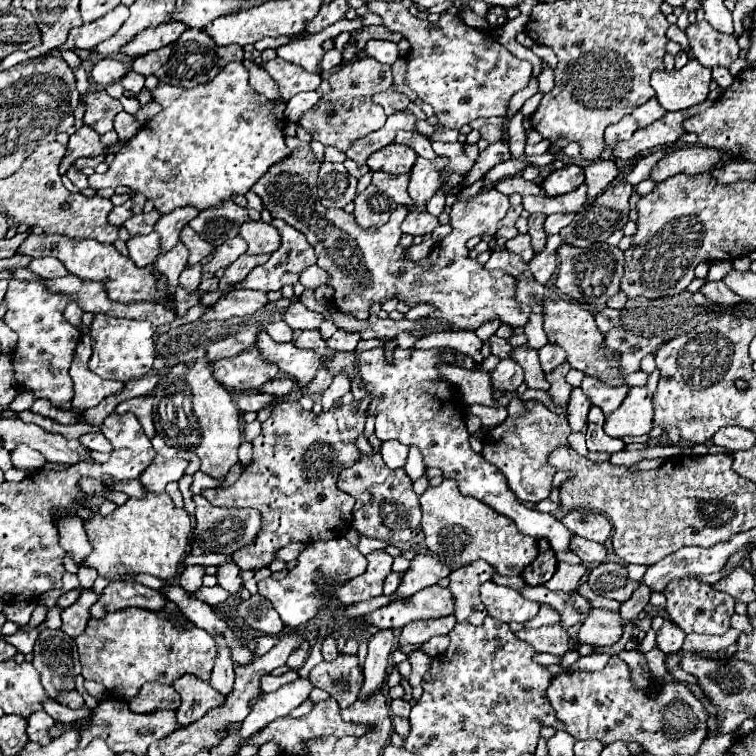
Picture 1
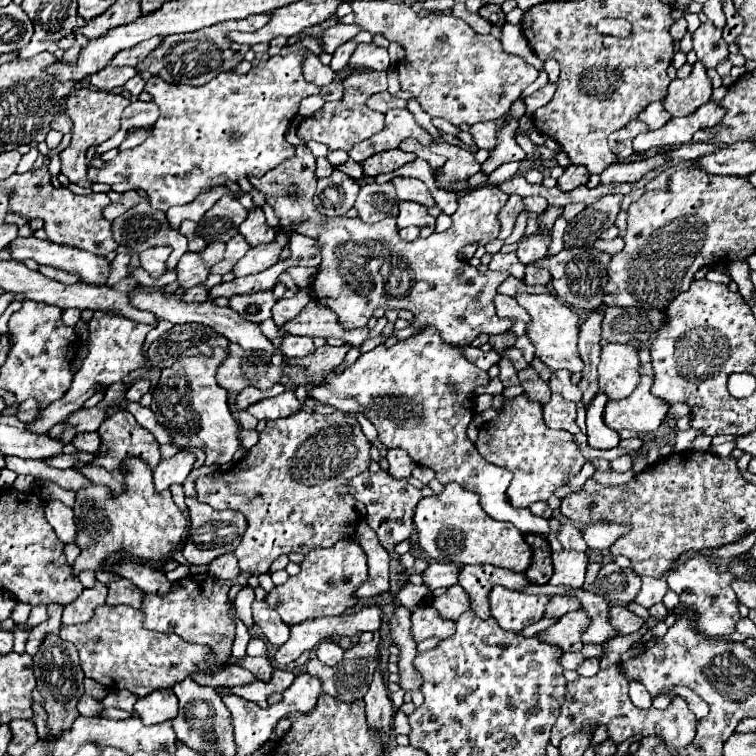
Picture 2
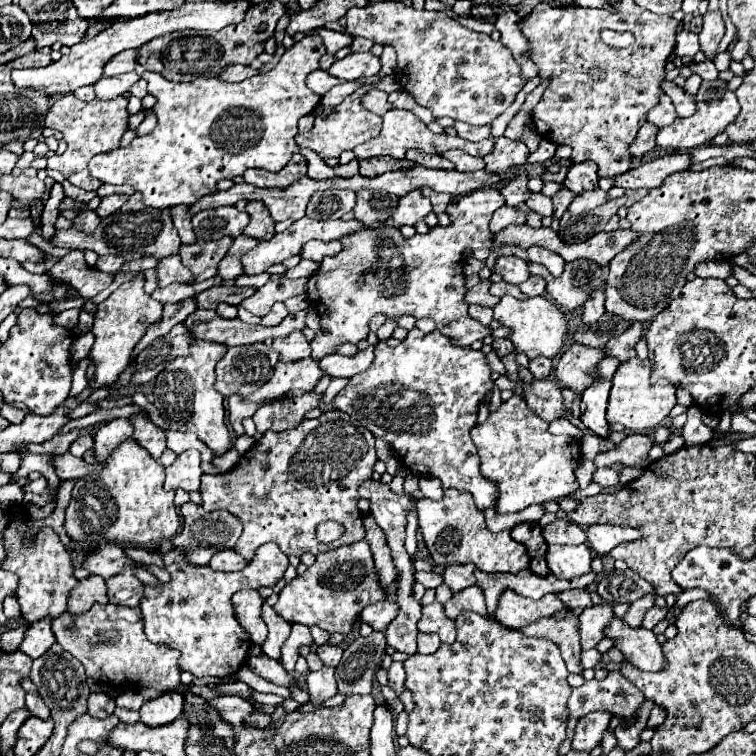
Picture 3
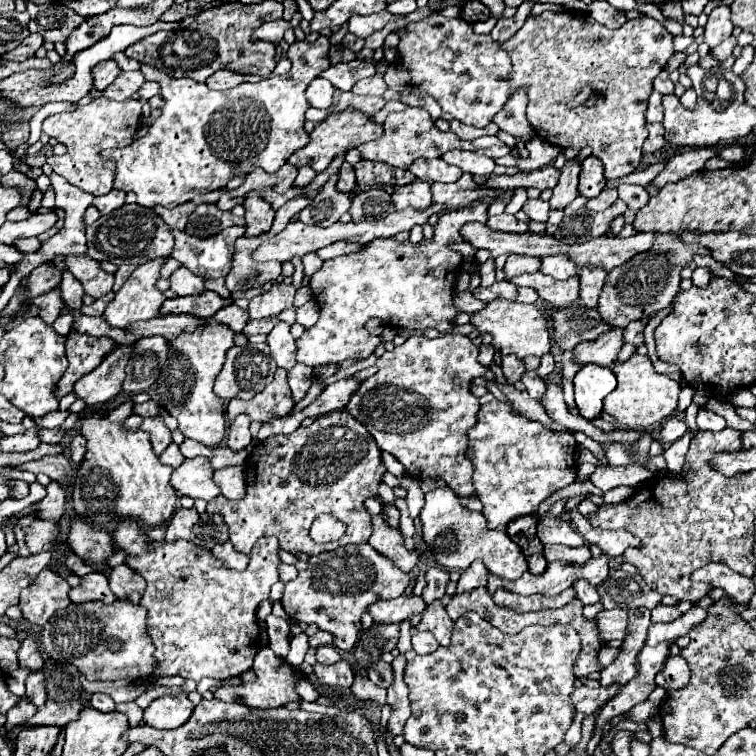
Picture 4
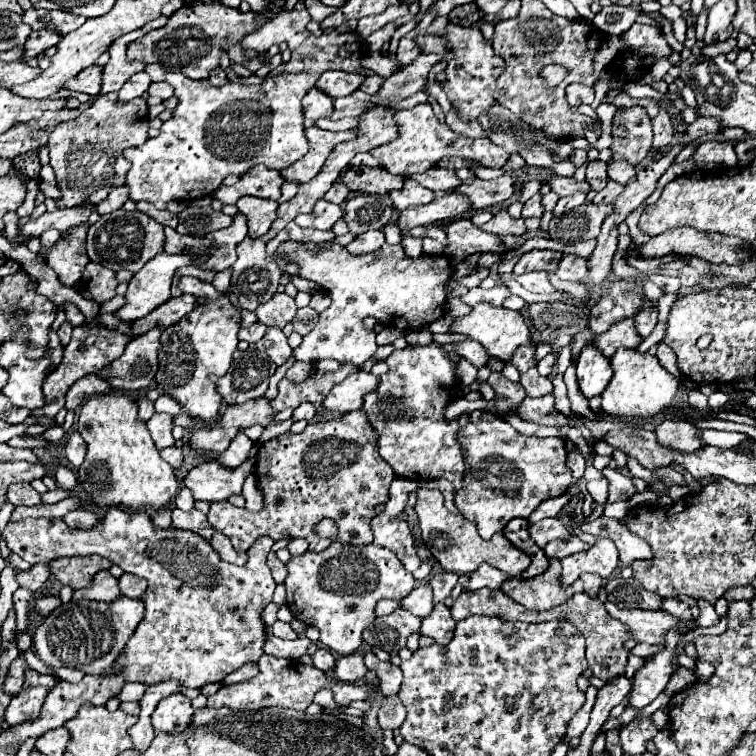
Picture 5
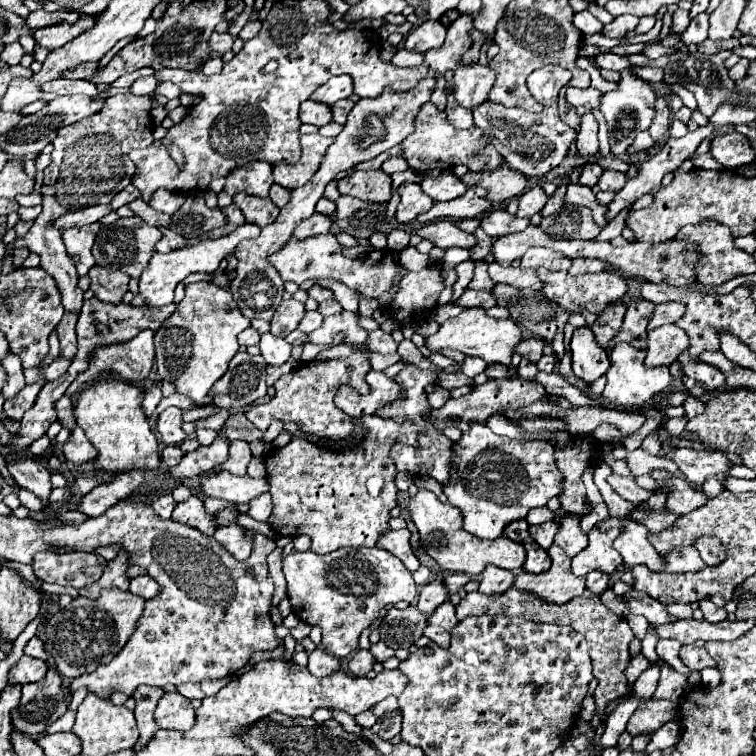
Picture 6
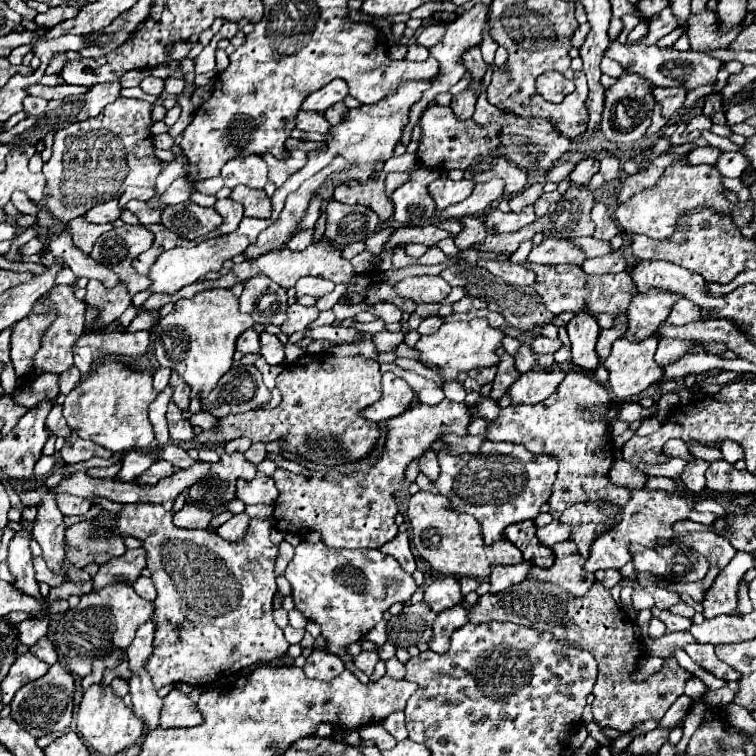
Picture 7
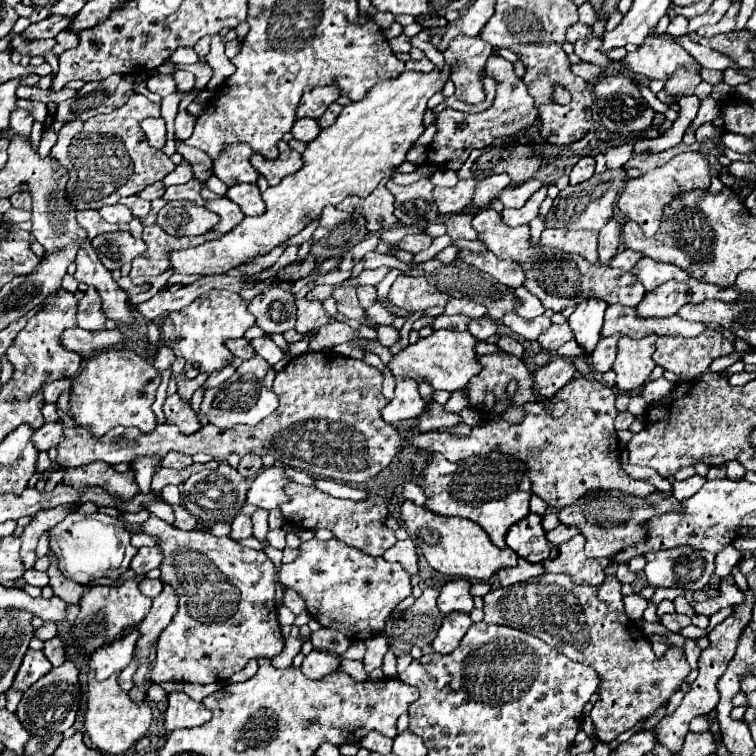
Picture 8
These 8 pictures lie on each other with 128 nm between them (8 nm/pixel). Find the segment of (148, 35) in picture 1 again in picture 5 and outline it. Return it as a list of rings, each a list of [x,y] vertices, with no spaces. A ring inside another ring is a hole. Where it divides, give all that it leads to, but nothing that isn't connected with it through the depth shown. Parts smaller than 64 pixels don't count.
[[[92,64],[84,72],[80,72],[76,78],[66,82],[66,88],[72,92],[86,92],[90,96],[100,94],[100,84],[102,84],[102,66]]]

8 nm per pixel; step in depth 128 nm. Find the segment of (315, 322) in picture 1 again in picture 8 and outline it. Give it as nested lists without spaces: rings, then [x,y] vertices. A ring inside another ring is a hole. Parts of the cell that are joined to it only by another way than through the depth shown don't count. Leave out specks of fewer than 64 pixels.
[[[246,338],[228,340],[226,346],[228,346],[228,350],[230,350],[234,356],[240,356],[242,360],[246,360],[246,358],[254,358],[254,356],[256,356],[256,352],[254,352],[250,340],[246,340]]]

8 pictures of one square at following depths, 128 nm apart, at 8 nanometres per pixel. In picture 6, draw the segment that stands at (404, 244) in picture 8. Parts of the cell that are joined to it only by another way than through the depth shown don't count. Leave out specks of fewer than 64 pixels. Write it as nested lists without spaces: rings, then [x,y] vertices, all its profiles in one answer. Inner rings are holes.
[[[454,220],[428,222],[428,224],[420,226],[414,232],[418,232],[422,238],[432,240],[442,250],[448,250],[448,248],[466,248],[466,250],[470,250],[470,248],[474,248],[478,244],[476,236],[460,230]]]

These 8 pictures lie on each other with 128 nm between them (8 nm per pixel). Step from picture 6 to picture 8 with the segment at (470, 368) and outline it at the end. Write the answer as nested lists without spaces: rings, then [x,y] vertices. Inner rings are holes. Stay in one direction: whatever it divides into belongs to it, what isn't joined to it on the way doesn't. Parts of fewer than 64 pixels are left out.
[[[500,352],[500,354],[488,354],[488,356],[480,356],[478,358],[480,364],[482,364],[482,370],[478,376],[474,376],[468,384],[468,394],[470,394],[470,404],[476,406],[482,414],[492,414],[494,418],[504,418],[504,420],[510,420],[510,422],[518,422],[522,420],[522,408],[526,402],[534,402],[534,394],[532,394],[532,376],[526,368],[526,364],[512,356],[512,354],[506,354],[506,352]],[[510,378],[516,378],[518,380],[518,392],[516,396],[512,398],[512,404],[510,400],[506,400],[506,386],[510,382]]]

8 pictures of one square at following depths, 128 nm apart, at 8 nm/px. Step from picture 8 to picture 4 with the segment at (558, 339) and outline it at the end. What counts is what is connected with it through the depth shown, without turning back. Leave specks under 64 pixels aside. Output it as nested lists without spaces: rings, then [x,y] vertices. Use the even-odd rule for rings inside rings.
[[[504,356],[502,358],[502,370],[506,374],[506,380],[510,384],[516,384],[524,372],[524,362],[518,360],[516,356]]]

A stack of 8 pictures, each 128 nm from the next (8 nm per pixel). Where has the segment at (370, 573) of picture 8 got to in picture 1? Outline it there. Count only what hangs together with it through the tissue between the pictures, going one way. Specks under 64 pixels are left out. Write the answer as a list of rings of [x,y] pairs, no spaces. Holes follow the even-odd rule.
[[[344,536],[328,540],[328,542],[314,542],[310,544],[300,556],[298,556],[298,566],[292,568],[284,580],[274,580],[266,578],[258,582],[258,592],[264,598],[268,598],[274,606],[274,610],[280,614],[284,626],[296,628],[300,624],[306,624],[310,618],[316,616],[318,608],[322,606],[322,600],[316,590],[320,590],[320,576],[322,574],[322,586],[332,584],[332,582],[346,582],[366,570],[366,558],[354,548]]]

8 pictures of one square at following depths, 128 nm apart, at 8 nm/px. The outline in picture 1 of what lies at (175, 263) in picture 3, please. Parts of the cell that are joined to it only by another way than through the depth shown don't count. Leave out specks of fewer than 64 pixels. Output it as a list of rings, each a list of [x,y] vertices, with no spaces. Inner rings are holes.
[[[150,232],[146,236],[130,236],[126,246],[128,246],[128,256],[132,258],[132,262],[138,268],[150,266],[156,260],[158,252],[160,252],[158,234],[156,232]]]

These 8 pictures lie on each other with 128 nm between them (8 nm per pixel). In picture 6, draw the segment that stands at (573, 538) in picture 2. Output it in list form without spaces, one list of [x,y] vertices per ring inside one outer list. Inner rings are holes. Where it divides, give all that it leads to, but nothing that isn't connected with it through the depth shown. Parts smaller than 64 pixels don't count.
[[[552,520],[552,522],[544,522],[544,524],[538,524],[538,526],[530,526],[530,536],[546,550],[552,546],[552,540],[558,532],[558,524]]]

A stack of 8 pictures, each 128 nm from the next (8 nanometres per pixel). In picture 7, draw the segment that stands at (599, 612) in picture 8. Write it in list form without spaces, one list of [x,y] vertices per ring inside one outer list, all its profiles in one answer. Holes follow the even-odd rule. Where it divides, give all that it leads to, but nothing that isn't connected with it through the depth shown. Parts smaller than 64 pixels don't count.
[[[524,580],[522,584],[514,584],[504,592],[480,596],[478,602],[468,610],[468,616],[474,624],[498,620],[548,630],[558,640],[588,650],[598,662],[598,682],[594,684],[592,692],[594,722],[597,722],[598,726],[612,726],[622,734],[632,730],[638,722],[650,718],[660,720],[664,712],[684,692],[684,682],[692,676],[676,662],[676,658],[668,658],[664,660],[662,670],[652,674],[642,684],[634,684],[630,680],[632,670],[638,666],[642,658],[642,644],[634,638],[632,620],[628,618],[628,614],[624,614],[616,606],[610,592],[600,582],[594,582],[584,596],[576,598],[568,596],[558,586],[550,586],[548,582]]]

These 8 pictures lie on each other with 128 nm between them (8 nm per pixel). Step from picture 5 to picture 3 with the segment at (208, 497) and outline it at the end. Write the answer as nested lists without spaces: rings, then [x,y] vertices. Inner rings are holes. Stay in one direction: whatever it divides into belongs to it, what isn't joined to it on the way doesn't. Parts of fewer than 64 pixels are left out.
[[[186,450],[174,460],[174,464],[170,464],[166,468],[164,488],[166,490],[184,488],[186,492],[192,492],[192,490],[200,488],[200,476],[202,476],[200,452],[198,450]]]

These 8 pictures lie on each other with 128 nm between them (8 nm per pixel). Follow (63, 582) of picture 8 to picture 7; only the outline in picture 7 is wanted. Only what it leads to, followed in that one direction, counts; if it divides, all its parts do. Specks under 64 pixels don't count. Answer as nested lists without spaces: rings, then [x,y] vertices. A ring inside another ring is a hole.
[[[46,488],[46,496],[42,496],[42,504],[38,506],[38,516],[34,520],[32,536],[42,546],[42,556],[48,562],[48,568],[54,572],[62,572],[60,564],[66,556],[62,548],[62,532],[66,532],[64,514],[56,506],[56,496]]]

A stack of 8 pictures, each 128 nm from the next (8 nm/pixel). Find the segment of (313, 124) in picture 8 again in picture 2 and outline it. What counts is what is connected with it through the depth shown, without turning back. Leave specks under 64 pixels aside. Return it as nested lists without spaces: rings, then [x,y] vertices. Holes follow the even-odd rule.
[[[316,56],[316,62],[304,62],[302,64],[302,72],[304,72],[304,78],[316,86],[326,86],[334,80],[334,72],[330,66],[324,66],[320,62],[320,58]]]

